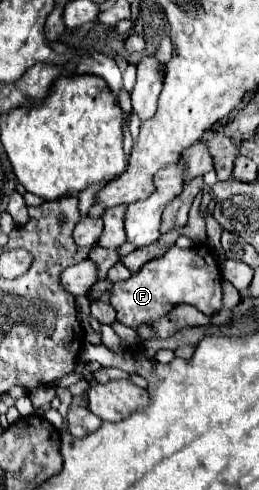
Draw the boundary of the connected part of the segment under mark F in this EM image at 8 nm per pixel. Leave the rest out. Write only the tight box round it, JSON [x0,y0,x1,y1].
[111,244,223,328]

